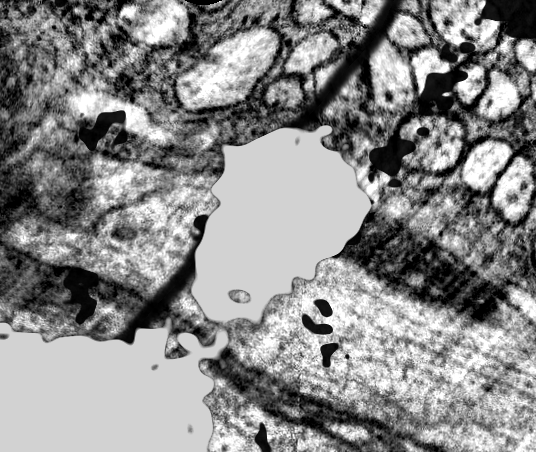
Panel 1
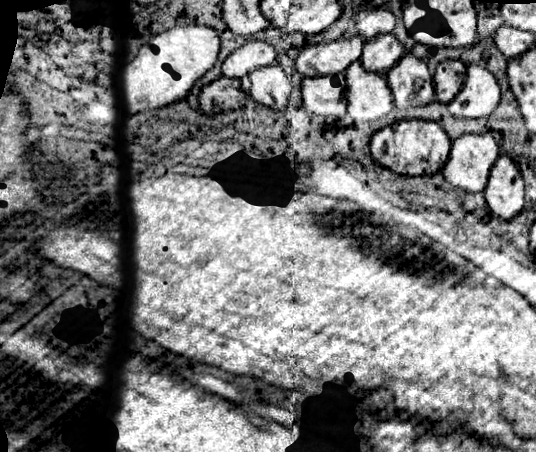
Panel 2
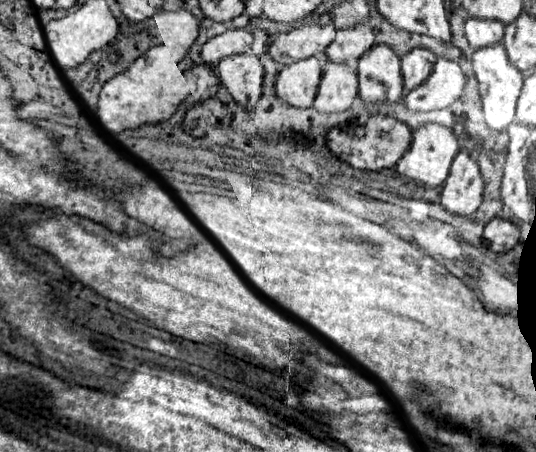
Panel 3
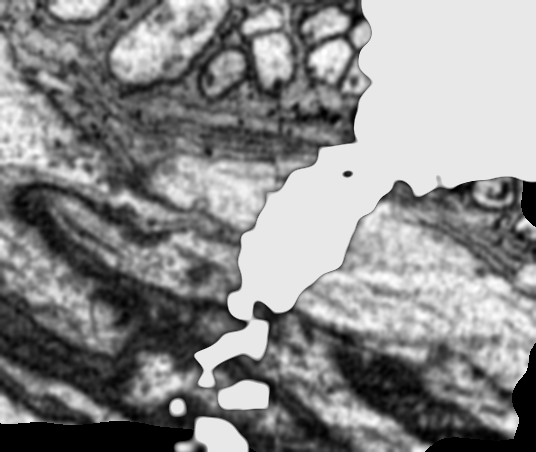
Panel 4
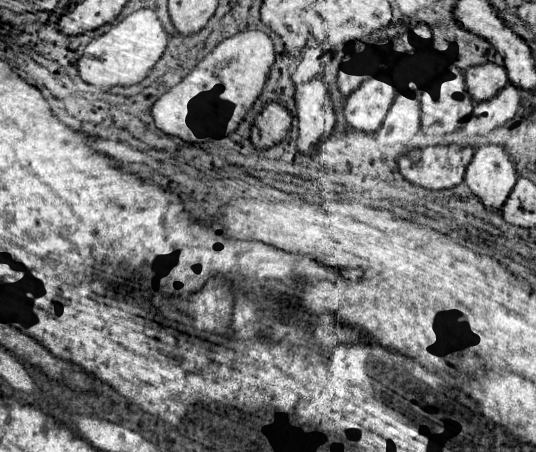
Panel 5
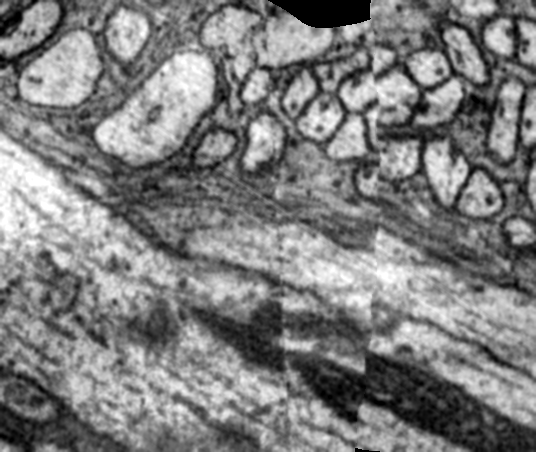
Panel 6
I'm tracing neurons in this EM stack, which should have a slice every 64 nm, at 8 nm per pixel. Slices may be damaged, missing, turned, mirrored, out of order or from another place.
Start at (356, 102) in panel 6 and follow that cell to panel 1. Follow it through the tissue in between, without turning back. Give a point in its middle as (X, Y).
(408, 31)

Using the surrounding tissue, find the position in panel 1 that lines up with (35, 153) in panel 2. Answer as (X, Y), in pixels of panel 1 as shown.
(39, 152)

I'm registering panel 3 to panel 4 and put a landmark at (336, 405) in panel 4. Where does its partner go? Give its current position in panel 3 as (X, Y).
(348, 430)

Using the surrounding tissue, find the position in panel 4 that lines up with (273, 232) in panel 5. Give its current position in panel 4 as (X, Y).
(222, 202)

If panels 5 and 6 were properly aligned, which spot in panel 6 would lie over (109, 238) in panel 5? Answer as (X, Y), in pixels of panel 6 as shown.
(56, 251)

